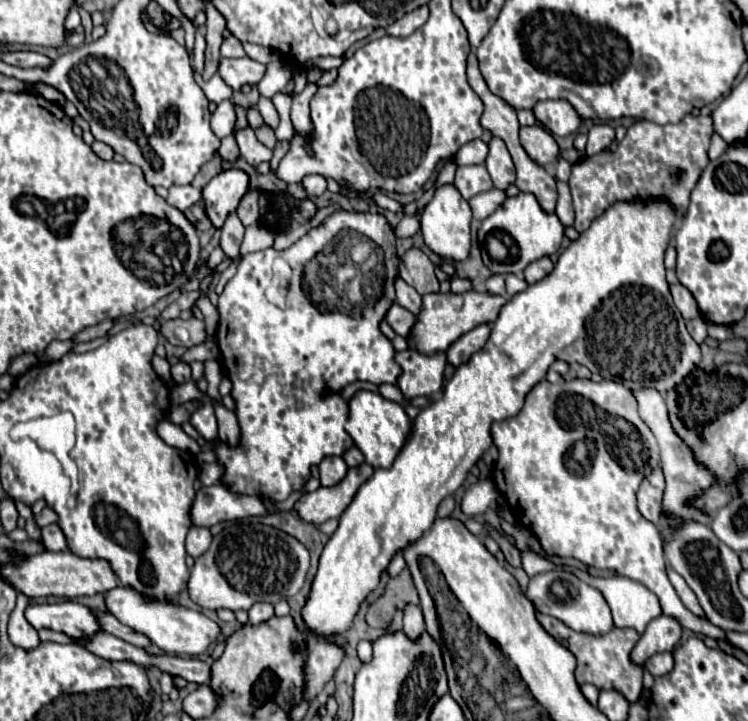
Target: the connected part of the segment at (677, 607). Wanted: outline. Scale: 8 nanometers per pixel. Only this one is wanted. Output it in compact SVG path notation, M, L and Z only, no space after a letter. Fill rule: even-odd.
M543 379L537 387L533 387L533 391L529 391L519 415L493 423L491 437L499 451L499 459L493 467L495 485L511 507L515 519L539 539L547 553L573 557L585 565L611 569L623 577L639 581L659 597L663 615L673 617L681 623L681 627L695 633L725 639L723 629L705 619L701 621L681 603L665 571L665 551L659 529L649 523L635 505L635 493L641 481L661 465L661 457L653 433L639 417L637 399L627 387L613 381L595 383L591 379L571 379L563 383L549 383Z

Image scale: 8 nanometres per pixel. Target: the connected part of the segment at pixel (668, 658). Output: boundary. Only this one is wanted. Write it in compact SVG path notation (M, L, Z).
M657 653L645 665L645 669L649 669L651 675L655 675L655 677L667 675L669 671L673 671L673 667L675 667L675 661L673 661L673 655L671 653Z

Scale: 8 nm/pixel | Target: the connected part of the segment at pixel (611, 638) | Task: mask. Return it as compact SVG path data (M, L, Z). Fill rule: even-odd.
M539 613L537 619L551 637L555 637L563 647L567 647L577 657L575 677L577 677L579 685L581 683L593 683L597 689L617 687L617 691L621 691L631 703L635 703L639 699L639 693L643 689L643 683L641 683L643 669L633 667L633 663L629 663L629 651L633 649L633 645L639 639L637 631L613 627L605 635L587 635L587 633L577 633L577 631L565 627L559 619L553 619L551 615L541 615Z

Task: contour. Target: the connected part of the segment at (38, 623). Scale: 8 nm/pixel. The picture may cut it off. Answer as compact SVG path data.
M63 601L63 603L37 603L25 609L25 619L35 629L53 629L63 631L73 639L89 639L101 629L99 617L91 607Z

